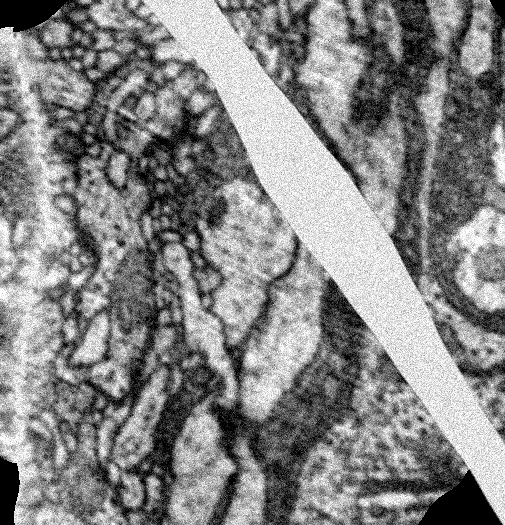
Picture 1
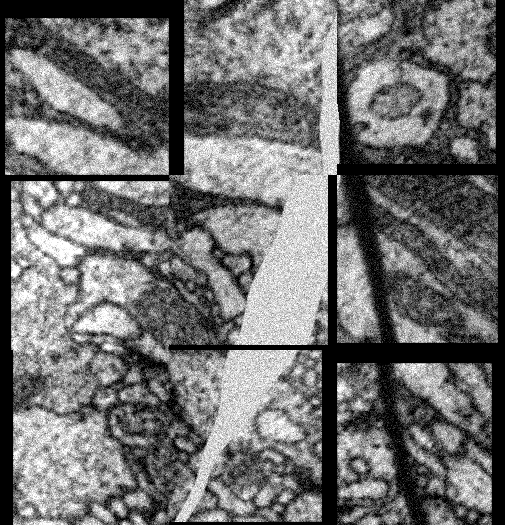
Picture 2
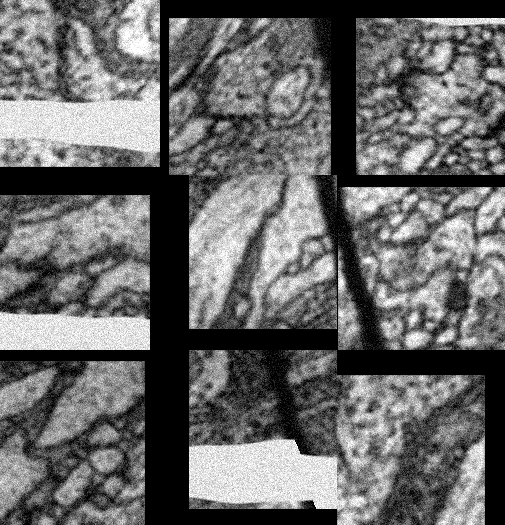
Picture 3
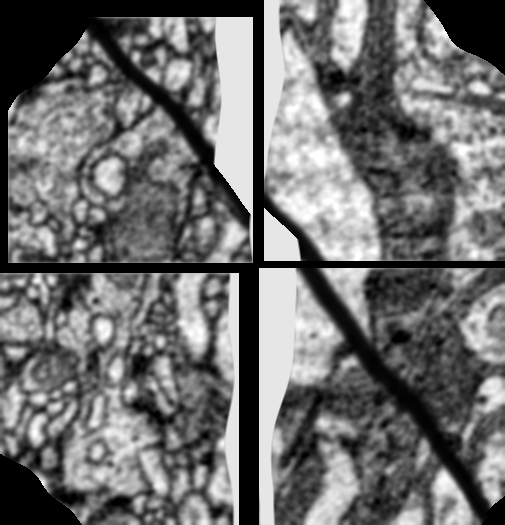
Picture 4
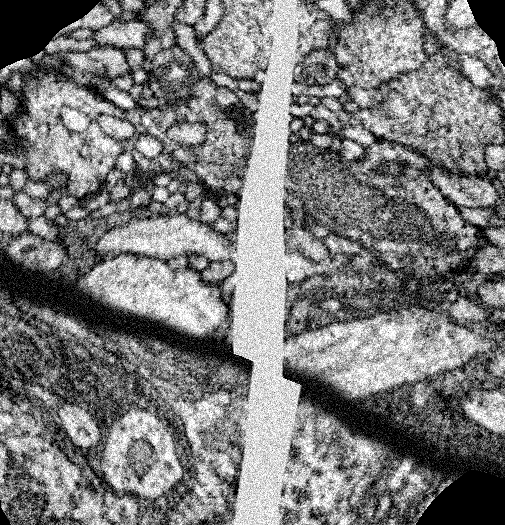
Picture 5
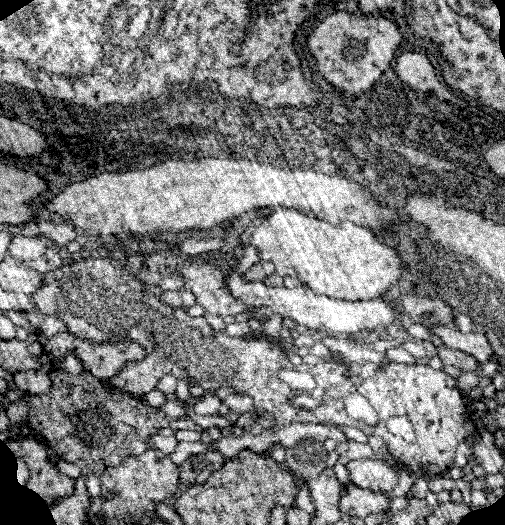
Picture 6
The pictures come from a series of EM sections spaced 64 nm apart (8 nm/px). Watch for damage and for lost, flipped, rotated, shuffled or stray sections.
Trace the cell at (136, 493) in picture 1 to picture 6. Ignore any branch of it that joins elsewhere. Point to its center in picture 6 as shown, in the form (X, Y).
(22, 247)

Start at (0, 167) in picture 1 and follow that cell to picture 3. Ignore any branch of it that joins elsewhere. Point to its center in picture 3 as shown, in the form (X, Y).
(451, 239)

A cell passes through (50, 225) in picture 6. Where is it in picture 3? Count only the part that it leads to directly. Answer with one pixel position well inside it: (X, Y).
(104, 434)

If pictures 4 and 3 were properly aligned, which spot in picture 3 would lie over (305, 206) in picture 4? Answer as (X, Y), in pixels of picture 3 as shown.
(212, 267)

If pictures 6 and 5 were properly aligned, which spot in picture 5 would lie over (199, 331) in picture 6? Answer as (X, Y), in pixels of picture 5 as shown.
(319, 207)

